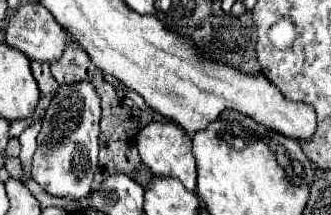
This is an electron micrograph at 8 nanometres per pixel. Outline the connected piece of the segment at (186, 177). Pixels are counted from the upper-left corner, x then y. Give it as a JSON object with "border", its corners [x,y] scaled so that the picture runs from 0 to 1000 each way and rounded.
{"border":[[[462,563],[462,572],[438,581],[414,619],[414,693],[420,693],[426,749],[456,786],[456,805],[486,814],[486,823],[535,823],[565,879],[589,888],[595,777],[589,777],[589,740],[577,712],[577,647],[541,581],[486,572],[486,563]]]}

